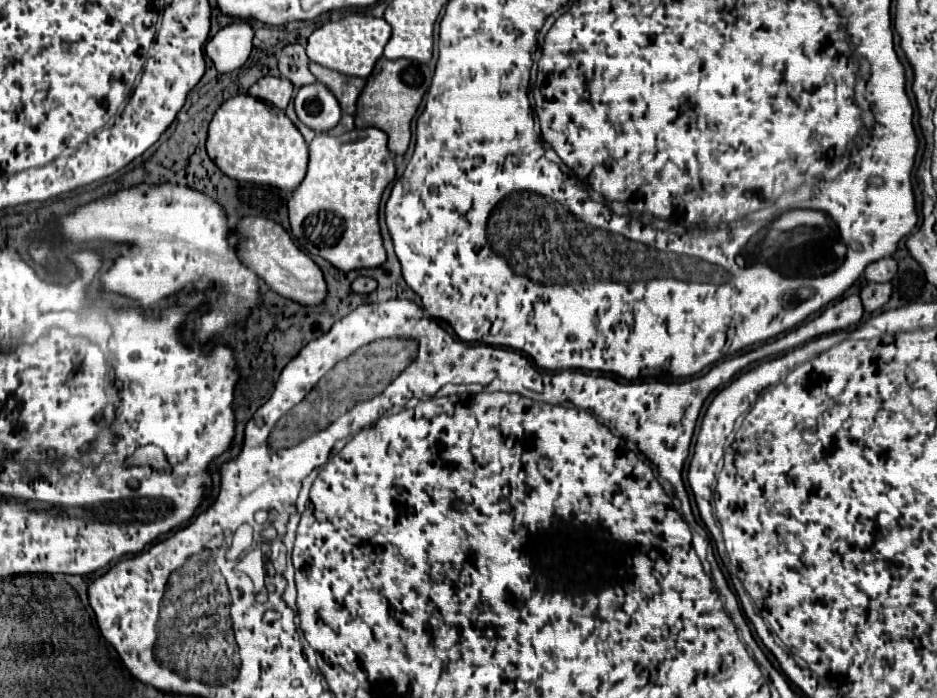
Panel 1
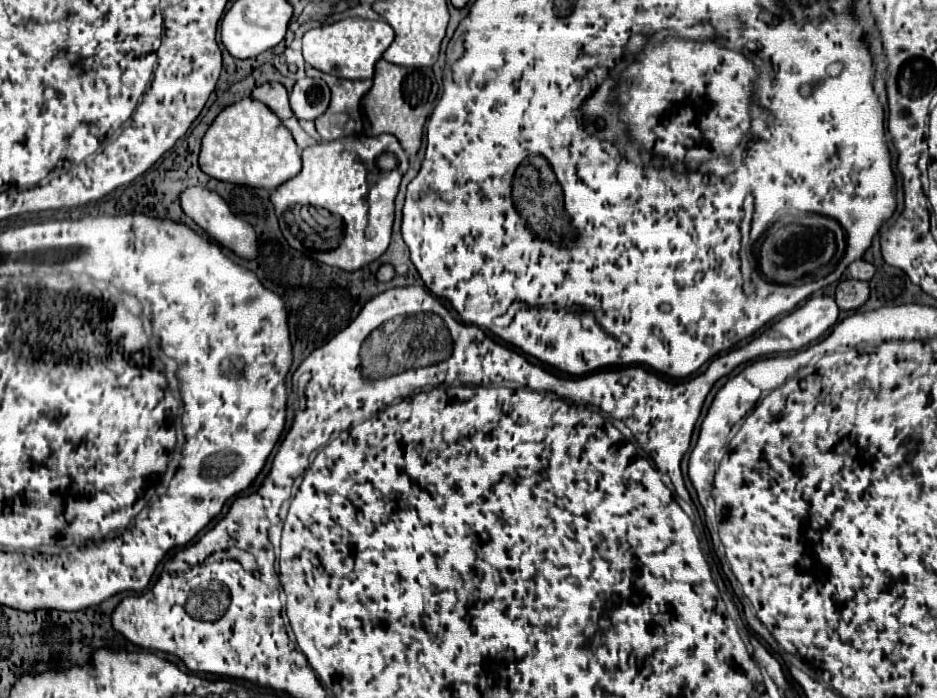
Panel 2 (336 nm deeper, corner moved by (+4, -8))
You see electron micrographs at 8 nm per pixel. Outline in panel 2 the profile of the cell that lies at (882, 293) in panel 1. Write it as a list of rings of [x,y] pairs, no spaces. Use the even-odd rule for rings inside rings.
[[[842,280],[836,288],[836,302],[840,310],[856,310],[870,298],[870,288],[862,280]]]

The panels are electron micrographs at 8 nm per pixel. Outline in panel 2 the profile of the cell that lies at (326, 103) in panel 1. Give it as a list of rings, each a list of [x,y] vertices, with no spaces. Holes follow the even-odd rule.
[[[302,78],[294,84],[290,106],[298,120],[316,120],[322,116],[330,102],[330,88],[320,78]]]

